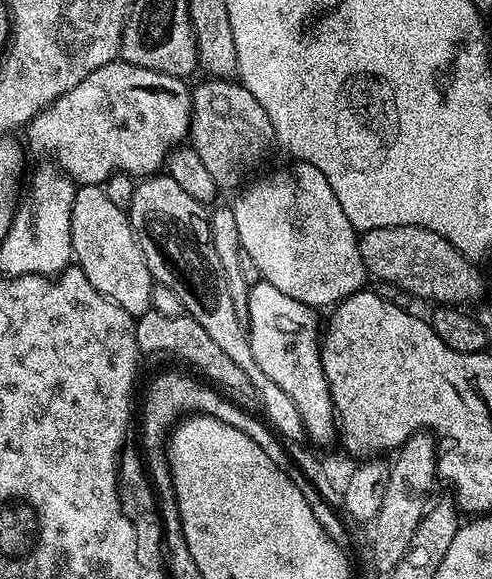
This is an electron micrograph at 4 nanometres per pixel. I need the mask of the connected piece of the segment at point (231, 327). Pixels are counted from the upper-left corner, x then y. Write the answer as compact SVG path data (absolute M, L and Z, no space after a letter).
M169 173L149 175L136 183L139 184L131 195L129 218L133 233L141 245L141 253L151 270L152 280L173 289L173 293L181 297L184 312L192 315L197 325L209 333L213 342L245 373L245 377L253 381L253 389L257 389L259 394L258 406L263 407L262 418L284 440L302 440L301 413L297 413L289 393L284 393L274 381L265 377L261 365L257 365L253 357L251 337L245 330L245 324L237 321L233 299L229 297L229 289L225 285L221 261L217 261L217 249L213 249L211 225L204 204L189 197L189 193L185 193L185 189L181 189L181 185L177 185Z

